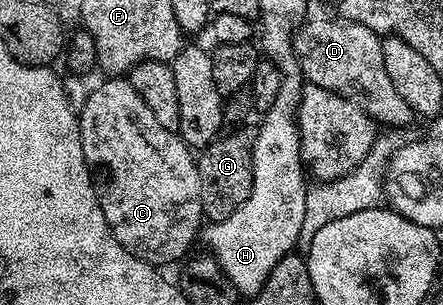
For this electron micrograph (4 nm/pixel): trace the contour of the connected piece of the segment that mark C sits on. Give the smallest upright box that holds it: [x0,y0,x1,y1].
[78,76,204,268]

